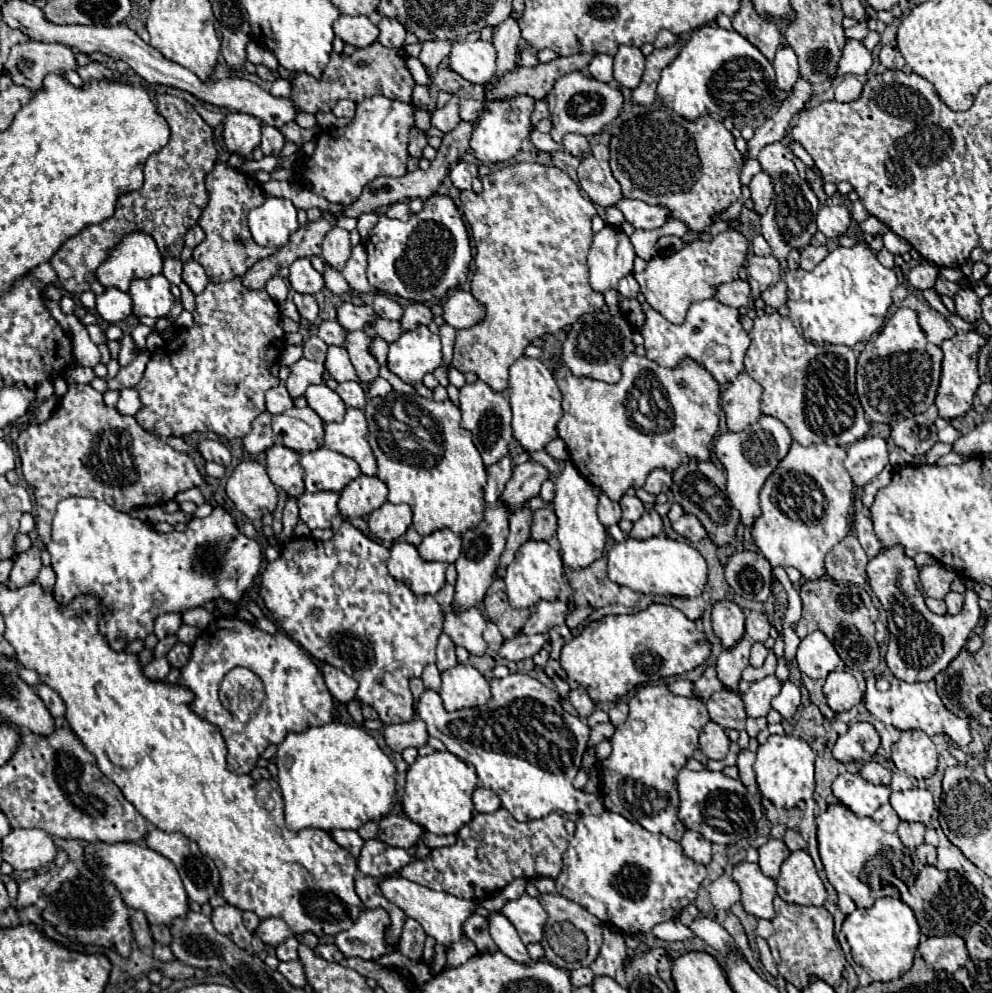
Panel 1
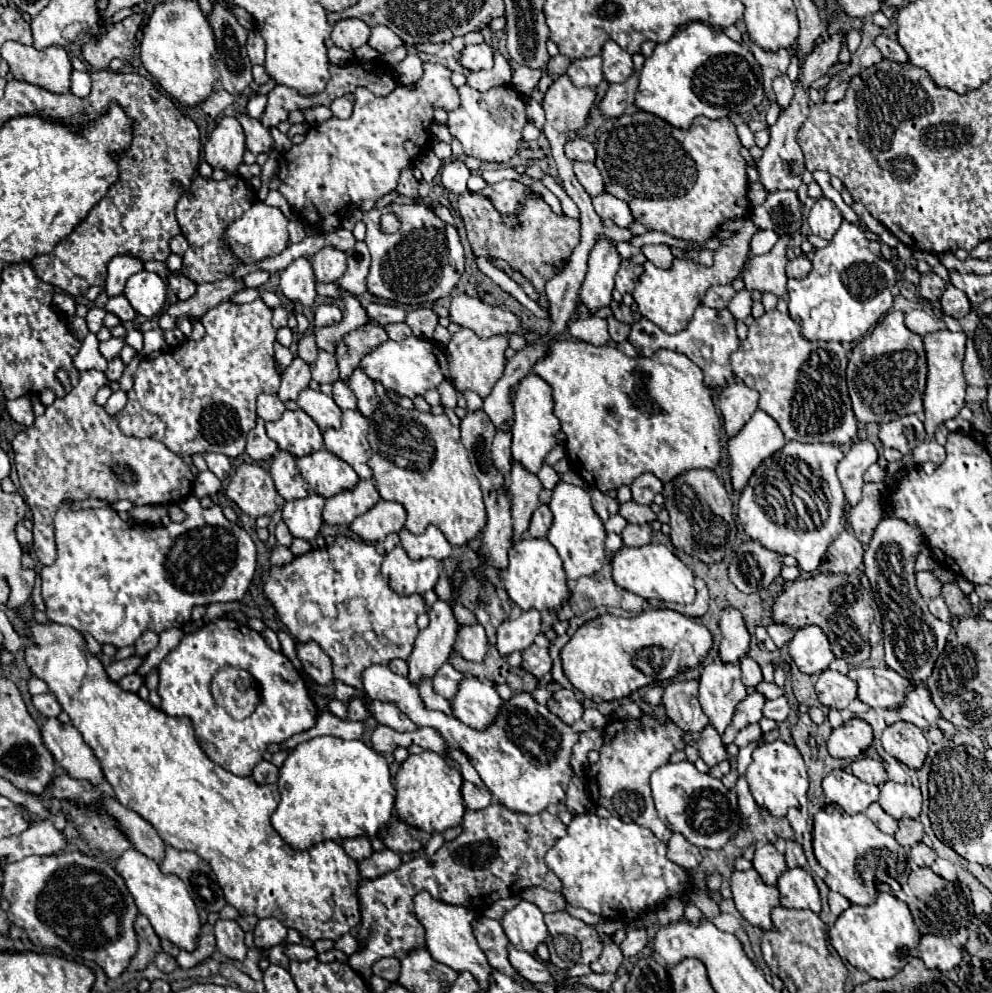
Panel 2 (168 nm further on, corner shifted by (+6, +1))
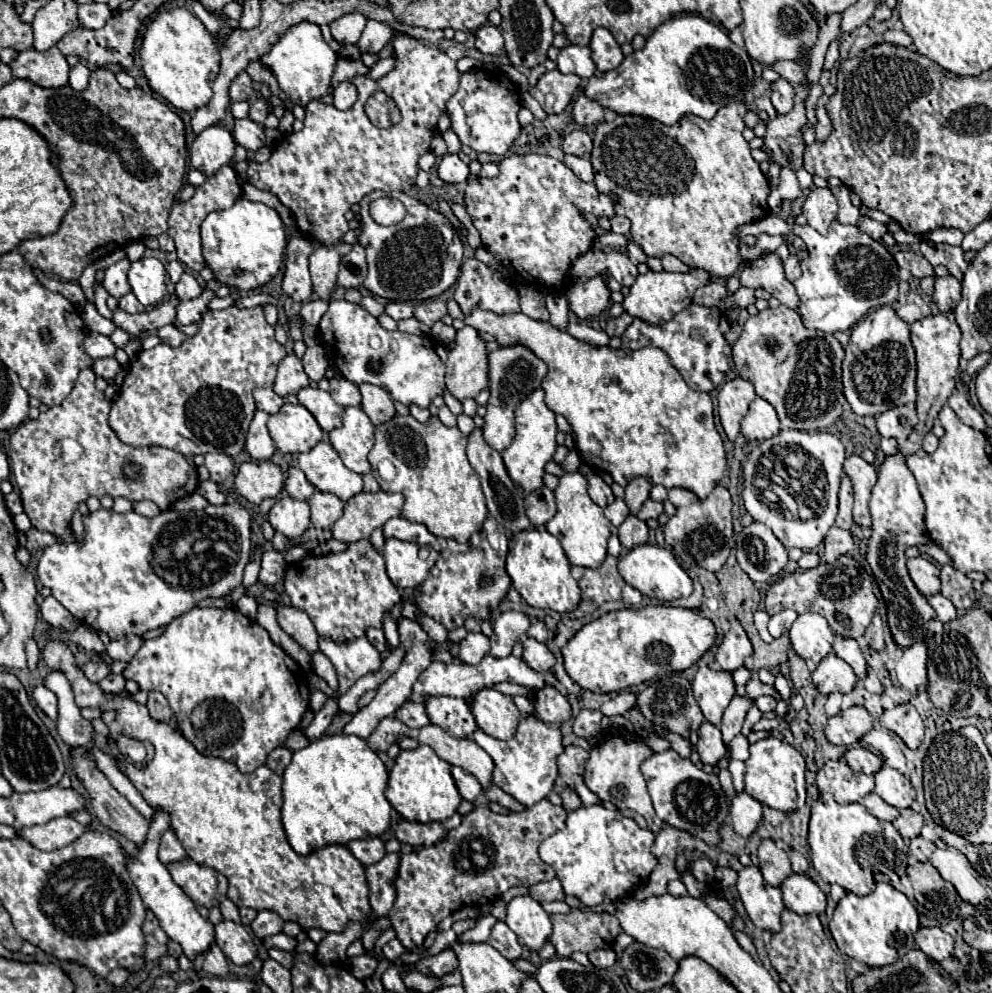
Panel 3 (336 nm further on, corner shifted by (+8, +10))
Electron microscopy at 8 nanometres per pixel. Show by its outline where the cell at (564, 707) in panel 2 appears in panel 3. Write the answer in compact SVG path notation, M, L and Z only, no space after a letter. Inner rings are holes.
M545 686L535 694L535 714L547 724L561 724L571 718L571 704L557 688Z

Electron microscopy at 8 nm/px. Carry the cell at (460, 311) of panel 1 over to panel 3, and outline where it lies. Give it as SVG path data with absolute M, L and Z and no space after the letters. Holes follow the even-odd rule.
M473 310L471 314L465 316L463 320L467 326L473 326L475 330L479 332L489 332L497 338L497 342L501 346L525 346L529 350L533 350L533 354L537 354L537 358L541 358L545 364L547 364L547 376L543 378L543 390L545 390L545 404L555 412L555 414L561 414L567 418L567 422L573 426L573 438L575 438L575 446L577 446L577 452L583 460L583 464L591 466L593 470L603 470L603 472L609 472L613 476L613 480L621 486L627 486L627 482L635 476L645 476L649 478L653 484L663 484L665 488L687 488L691 492L695 492L699 498L705 498L713 488L715 484L723 478L725 474L725 466L727 466L727 460L725 460L725 448L723 448L723 440L715 428L715 422L713 422L713 402L711 402L711 396L707 392L695 392L693 388L689 388L689 384L681 378L679 370L669 362L669 356L661 350L661 348L641 348L641 350L623 350L623 348L611 348L611 346L593 346L593 344L587 344L587 342L581 342L577 338L573 338L571 334L555 328L553 324L549 322L543 322L543 320L533 320L529 316L525 316L523 312L513 312L513 314L493 314L489 310Z

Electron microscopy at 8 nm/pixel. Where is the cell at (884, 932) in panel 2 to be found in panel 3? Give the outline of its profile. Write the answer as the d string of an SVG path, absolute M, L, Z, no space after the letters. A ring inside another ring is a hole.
M877 882L877 888L869 896L849 892L841 898L828 927L835 942L845 942L843 950L849 958L879 968L897 962L911 948L917 948L913 936L919 930L919 916L903 892L895 890L891 884Z

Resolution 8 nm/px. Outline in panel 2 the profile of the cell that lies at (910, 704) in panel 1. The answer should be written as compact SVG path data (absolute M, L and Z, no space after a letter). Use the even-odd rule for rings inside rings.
M855 667L847 673L859 685L859 699L869 707L897 709L903 705L907 679L889 667Z

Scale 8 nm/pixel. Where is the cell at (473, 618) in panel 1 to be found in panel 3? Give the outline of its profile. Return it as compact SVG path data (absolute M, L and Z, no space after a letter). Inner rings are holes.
M467 632L467 636L459 642L459 660L465 664L477 664L483 656L487 656L489 640L483 632Z

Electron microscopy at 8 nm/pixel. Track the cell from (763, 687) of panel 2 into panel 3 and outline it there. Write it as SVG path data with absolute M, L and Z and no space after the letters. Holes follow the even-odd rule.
M753 678L749 684L747 684L747 694L749 694L749 698L757 698L757 696L777 696L777 690L773 688L773 686L769 686L769 684L763 684L759 678Z

